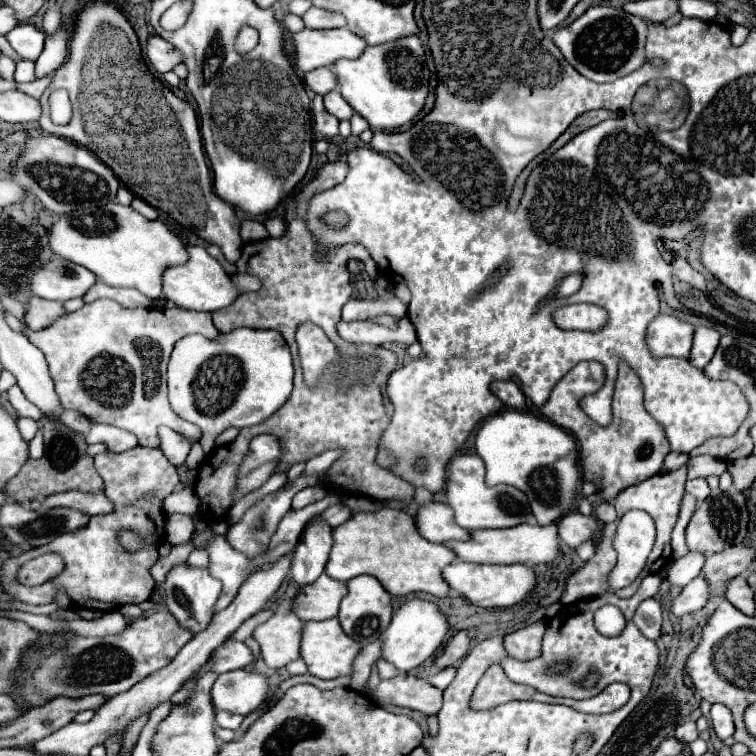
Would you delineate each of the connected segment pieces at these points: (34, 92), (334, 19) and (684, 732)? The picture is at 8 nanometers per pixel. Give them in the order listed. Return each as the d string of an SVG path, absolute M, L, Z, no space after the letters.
M36 79L32 83L18 83L16 89L22 91L22 93L28 93L32 95L34 99L40 99L40 95L44 93L44 89L50 85L50 79Z
M312 7L308 13L304 13L304 23L310 29L336 29L336 27L346 27L346 21L340 13L332 13L326 9Z
M686 721L682 725L676 727L674 731L674 737L682 743L692 743L696 737L698 737L698 729L696 729L696 723L694 721Z

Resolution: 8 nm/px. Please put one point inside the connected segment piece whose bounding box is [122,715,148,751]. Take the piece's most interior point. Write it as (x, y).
(131, 733)

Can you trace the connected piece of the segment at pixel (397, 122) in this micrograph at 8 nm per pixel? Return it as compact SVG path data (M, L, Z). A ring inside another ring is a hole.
M404 37L376 47L366 47L360 59L342 59L332 65L338 77L342 97L360 113L374 131L398 129L414 121L424 109L430 85L430 71L426 65L426 51L418 37Z

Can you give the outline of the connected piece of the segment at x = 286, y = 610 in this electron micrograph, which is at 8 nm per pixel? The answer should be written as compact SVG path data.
M294 599L282 601L274 615L254 631L254 639L260 643L262 659L272 669L282 669L300 657L304 621L292 611L292 603Z

